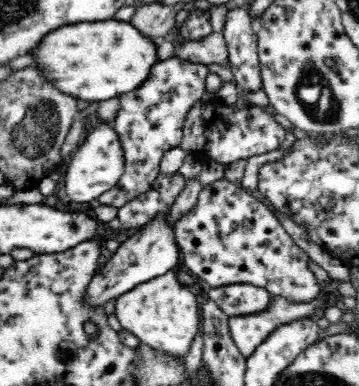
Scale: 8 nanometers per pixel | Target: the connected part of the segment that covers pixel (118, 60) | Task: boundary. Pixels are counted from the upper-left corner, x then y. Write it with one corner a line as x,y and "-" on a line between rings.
114,18
75,23
51,31
35,49
35,65
43,68
45,78
61,92
83,101
105,101
135,91
151,75
151,67
159,61
157,43
146,37
131,22

